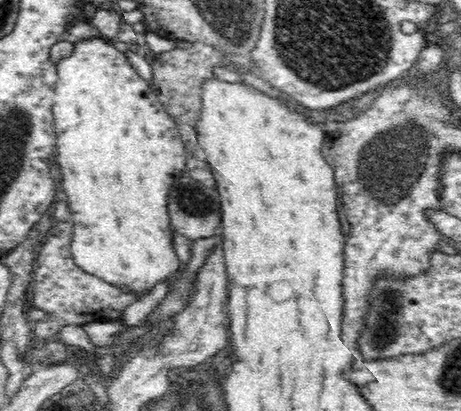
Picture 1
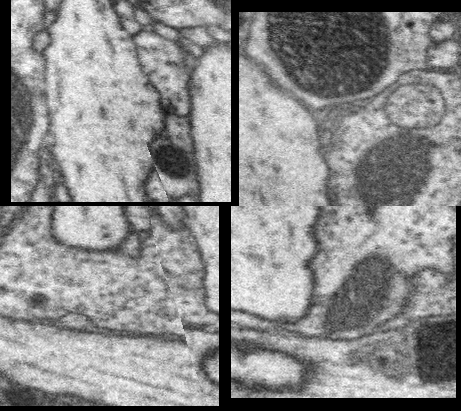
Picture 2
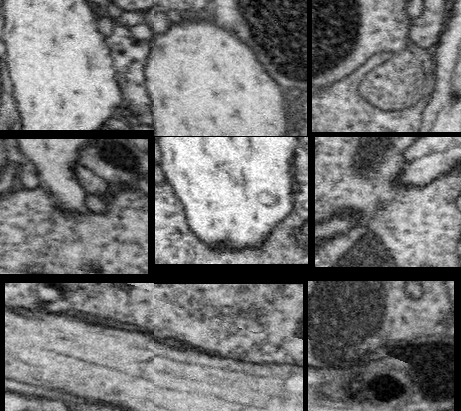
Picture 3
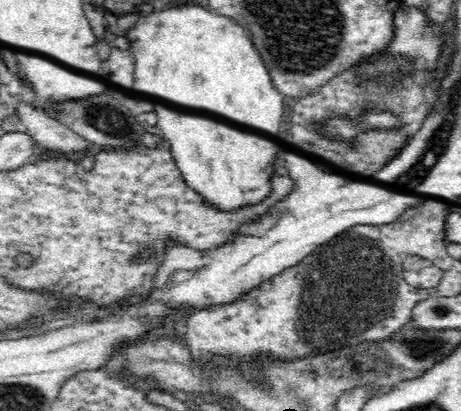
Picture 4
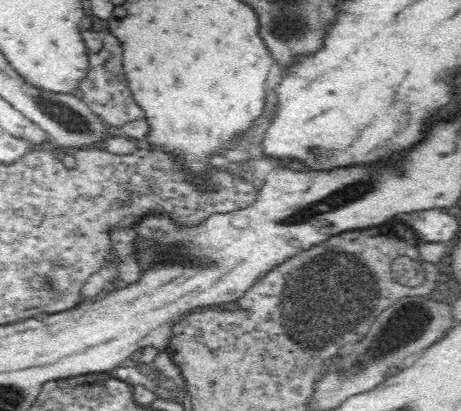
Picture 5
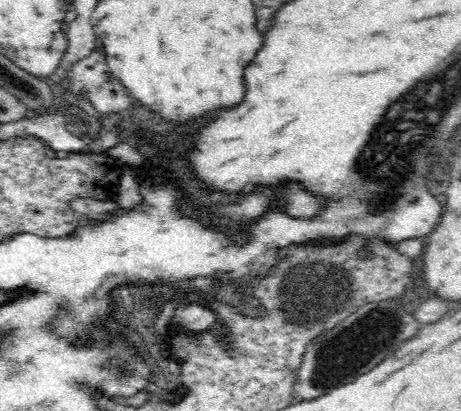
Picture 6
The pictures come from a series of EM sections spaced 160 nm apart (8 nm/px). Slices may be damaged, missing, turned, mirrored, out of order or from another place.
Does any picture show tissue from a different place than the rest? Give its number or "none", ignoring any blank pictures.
none

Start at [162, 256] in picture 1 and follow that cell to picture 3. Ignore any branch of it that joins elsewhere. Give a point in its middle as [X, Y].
[63, 77]

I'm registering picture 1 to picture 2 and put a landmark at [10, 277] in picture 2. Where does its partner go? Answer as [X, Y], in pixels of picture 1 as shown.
[26, 284]

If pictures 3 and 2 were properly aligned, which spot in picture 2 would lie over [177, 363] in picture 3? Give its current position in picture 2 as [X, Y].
[162, 353]

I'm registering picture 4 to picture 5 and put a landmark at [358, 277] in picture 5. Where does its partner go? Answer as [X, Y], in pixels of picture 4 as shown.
[361, 267]

